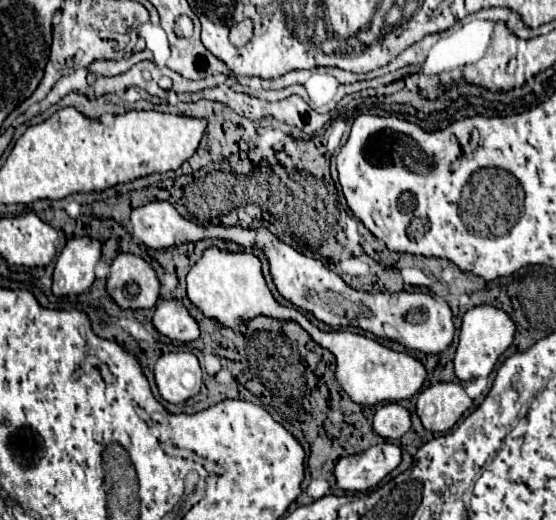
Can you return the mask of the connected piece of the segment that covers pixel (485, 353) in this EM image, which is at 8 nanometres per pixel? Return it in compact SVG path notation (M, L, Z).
M475 306L465 312L459 332L459 344L453 358L453 370L459 380L475 380L475 378L487 378L497 358L511 346L515 336L515 324L513 320L499 308L493 306Z

